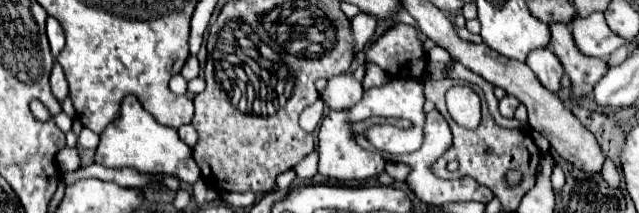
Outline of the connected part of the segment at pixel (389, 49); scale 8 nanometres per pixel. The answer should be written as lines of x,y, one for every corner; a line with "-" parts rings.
403,23
379,37
365,53
365,59
393,77
423,77
427,73
423,43
419,43
417,31

